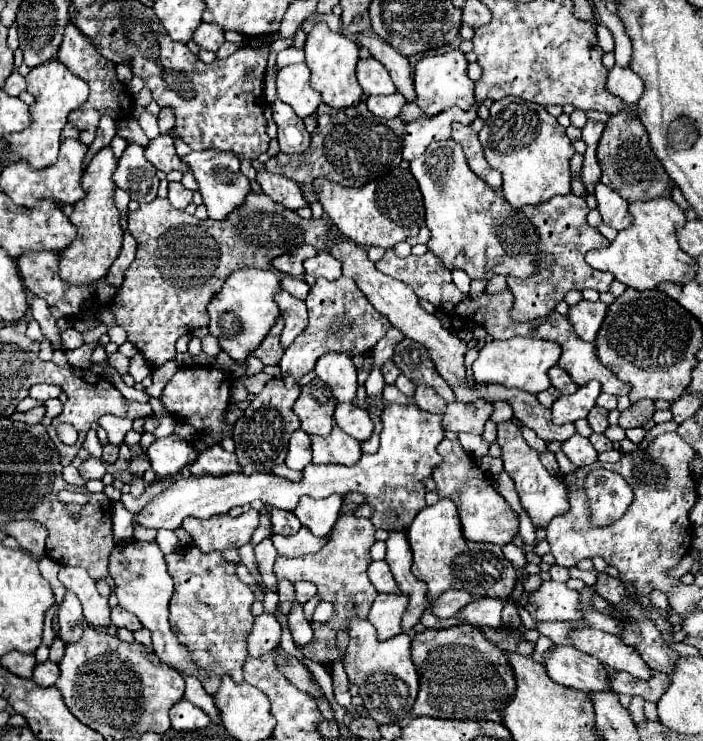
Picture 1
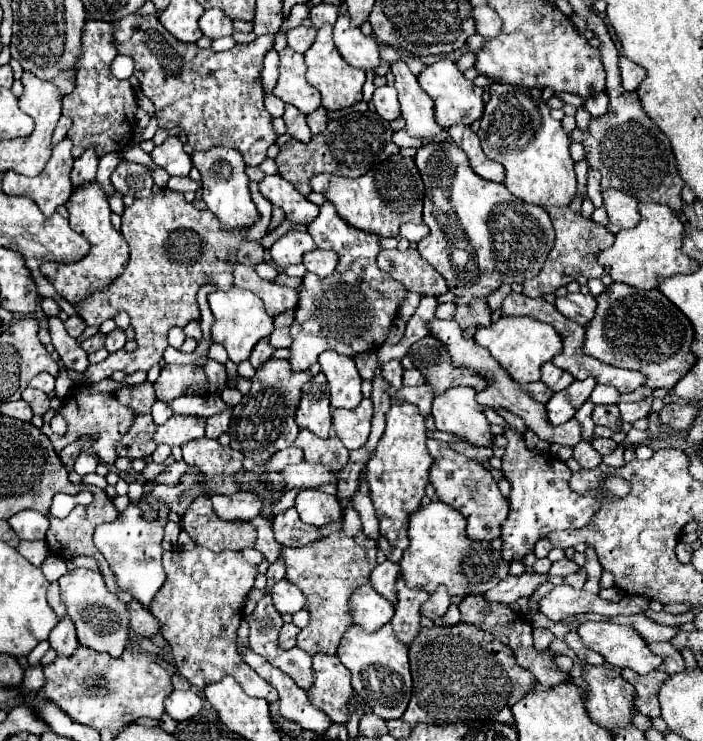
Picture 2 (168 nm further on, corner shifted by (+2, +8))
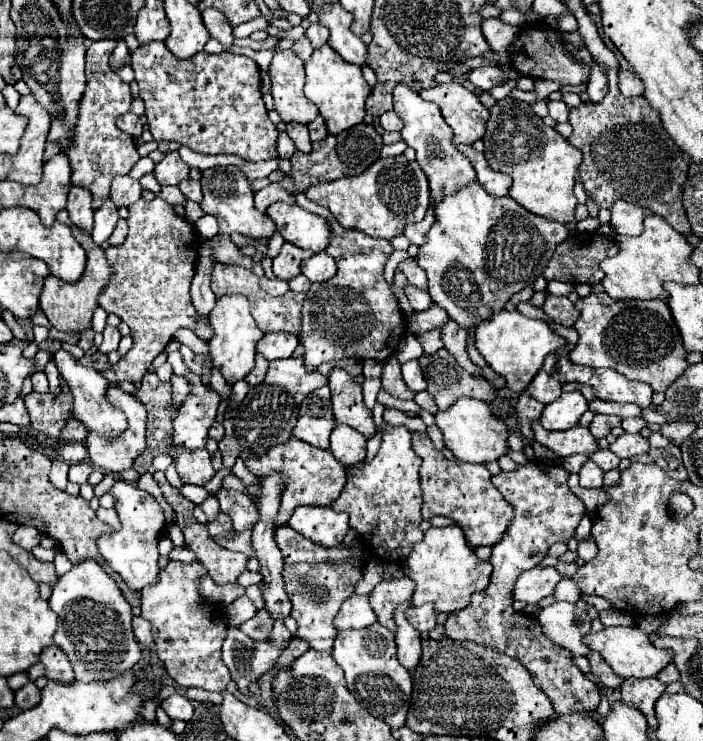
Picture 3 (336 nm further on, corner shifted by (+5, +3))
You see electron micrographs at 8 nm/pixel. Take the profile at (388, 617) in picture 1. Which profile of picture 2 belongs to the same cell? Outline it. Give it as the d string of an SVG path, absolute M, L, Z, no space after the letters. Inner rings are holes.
M371 584L357 588L353 592L351 604L353 604L353 620L361 624L367 632L379 630L381 626L391 622L395 614L395 606L379 592L375 592Z

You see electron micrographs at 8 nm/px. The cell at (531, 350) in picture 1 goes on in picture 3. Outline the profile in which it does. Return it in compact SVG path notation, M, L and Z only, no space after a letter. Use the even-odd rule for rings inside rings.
M498 311L490 319L476 325L476 349L484 361L506 379L506 385L514 393L522 393L534 375L542 369L544 357L566 345L566 339L554 333L554 329L542 319L530 319L520 311Z

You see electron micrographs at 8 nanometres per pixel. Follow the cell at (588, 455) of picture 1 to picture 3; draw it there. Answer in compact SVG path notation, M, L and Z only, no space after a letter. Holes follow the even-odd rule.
M588 459L582 469L580 469L580 487L602 487L602 475L604 471L592 461Z

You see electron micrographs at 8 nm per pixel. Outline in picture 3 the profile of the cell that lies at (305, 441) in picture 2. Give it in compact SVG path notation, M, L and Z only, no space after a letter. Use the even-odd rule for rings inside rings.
M290 437L282 445L270 447L270 451L264 453L264 455L252 455L250 459L246 459L246 469L254 475L254 483L250 487L246 487L246 491L244 491L250 499L256 497L260 479L264 479L270 473L284 475L286 483L284 483L284 491L280 493L278 517L274 519L276 527L286 525L290 515L294 513L294 509L300 507L300 505L328 507L330 503L334 503L338 499L338 495L342 493L344 483L346 483L346 469L342 467L342 463L338 463L334 459L334 455L330 455L330 451L310 447L308 443L302 443L302 441L294 439L294 437Z

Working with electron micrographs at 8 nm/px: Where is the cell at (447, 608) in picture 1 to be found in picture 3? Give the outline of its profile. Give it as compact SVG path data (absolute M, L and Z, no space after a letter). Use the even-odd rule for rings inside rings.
M426 603L426 605L420 605L420 607L410 605L410 609L406 609L406 619L410 623L414 623L414 627L420 633L428 633L428 631L432 631L436 627L434 605L432 603Z

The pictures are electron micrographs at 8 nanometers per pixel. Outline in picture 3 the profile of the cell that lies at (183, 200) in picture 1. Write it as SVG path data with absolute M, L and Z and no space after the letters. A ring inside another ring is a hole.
M186 179L186 181L182 181L178 187L180 187L180 191L184 193L184 197L186 197L186 199L190 199L190 201L196 201L196 203L200 203L200 201L202 201L200 181L194 181L194 179Z

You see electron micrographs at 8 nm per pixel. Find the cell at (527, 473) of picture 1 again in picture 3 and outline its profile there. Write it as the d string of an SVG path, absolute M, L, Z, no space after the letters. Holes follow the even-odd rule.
M532 463L518 467L512 473L500 473L492 479L494 487L514 507L514 519L502 541L492 549L490 563L494 571L488 589L474 593L470 605L458 613L450 613L444 623L446 635L454 641L474 641L518 659L532 675L538 689L546 693L558 715L594 711L600 703L600 691L574 665L574 655L570 651L566 653L564 647L556 645L544 635L536 617L514 611L512 591L518 575L540 565L556 541L568 541L574 537L576 527L586 513L584 503L570 491L568 477L570 473L562 465Z

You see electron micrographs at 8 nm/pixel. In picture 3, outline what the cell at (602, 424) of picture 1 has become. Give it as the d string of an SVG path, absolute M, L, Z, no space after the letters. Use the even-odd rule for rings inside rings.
M594 415L594 421L590 423L590 433L596 437L596 439L602 439L606 437L612 427L620 425L622 419L620 417L612 417L612 415Z

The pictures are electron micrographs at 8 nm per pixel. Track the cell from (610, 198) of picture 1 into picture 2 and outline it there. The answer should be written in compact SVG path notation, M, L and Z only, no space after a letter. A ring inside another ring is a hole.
M603 190L603 200L605 200L605 210L607 216L613 224L619 228L633 228L639 222L639 212L637 212L637 198L621 192L621 190Z

